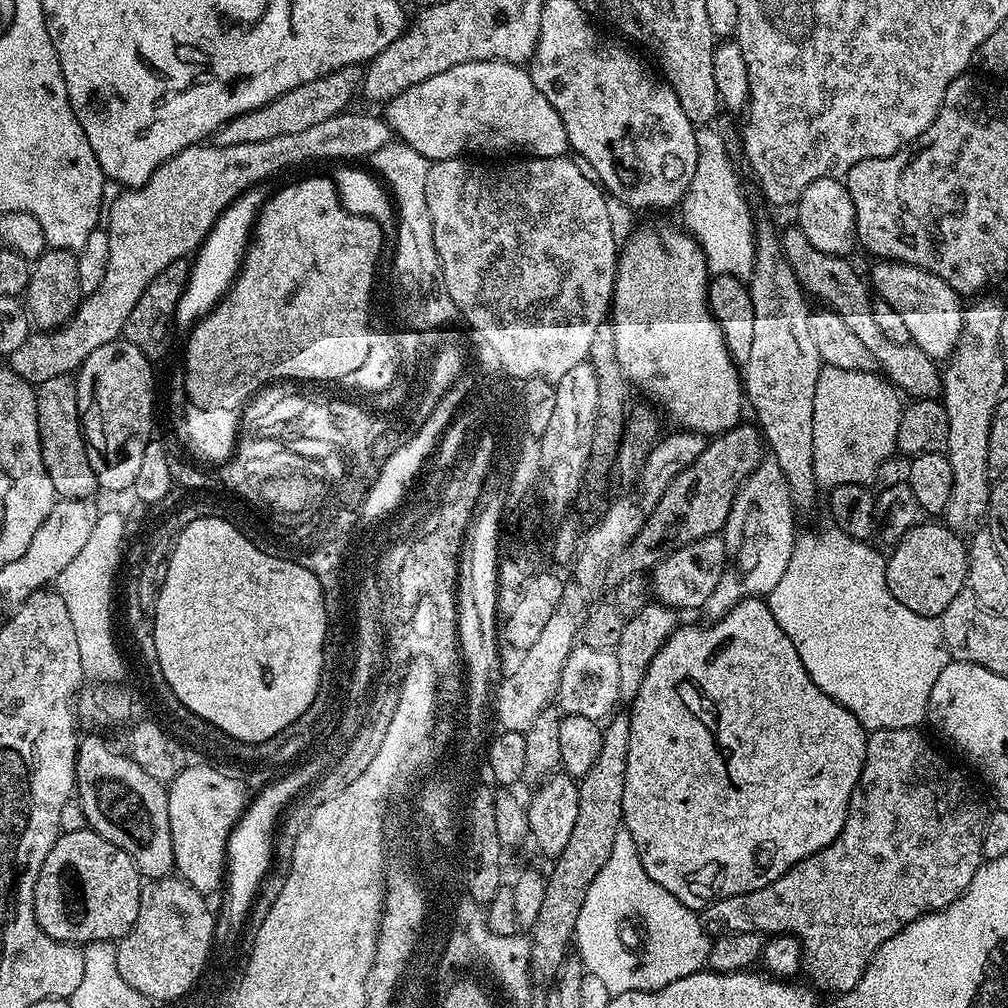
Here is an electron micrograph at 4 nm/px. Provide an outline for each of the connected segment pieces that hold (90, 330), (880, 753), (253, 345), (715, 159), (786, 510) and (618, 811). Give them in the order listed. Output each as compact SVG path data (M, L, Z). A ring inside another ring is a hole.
M352 111L339 112L334 118L326 118L326 122L318 122L318 126L310 126L310 130L302 130L302 134L282 134L266 142L246 142L242 146L218 146L215 142L192 144L177 156L171 156L162 166L158 166L142 187L121 191L106 212L110 262L106 262L106 278L102 278L102 286L98 286L94 294L81 299L73 316L55 331L37 331L29 335L28 341L7 357L8 368L23 376L33 386L39 386L55 376L75 373L84 360L90 358L94 350L98 350L98 346L106 346L123 333L126 318L130 318L130 310L134 310L138 298L142 298L142 290L150 286L154 274L162 274L162 270L166 270L172 260L191 257L207 238L208 231L212 229L221 212L226 211L246 189L265 183L272 178L268 176L290 167L291 164L300 164L303 160L356 162L359 156L371 157L374 150L393 143L392 127L383 115L367 116L364 112Z
M883 728L869 735L862 774L858 778L856 789L850 798L846 822L842 826L838 838L834 842L830 842L830 846L818 850L812 856L795 864L790 870L786 870L786 874L782 874L774 882L770 882L770 886L707 905L702 912L704 931L709 934L753 931L761 934L797 936L804 948L805 957L802 964L806 972L808 968L809 978L807 977L807 979L817 989L825 988L828 992L836 992L835 994L849 992L858 982L858 978L862 978L866 966L872 961L872 955L876 953L878 946L882 946L882 942L894 938L894 934L901 932L907 924L914 922L924 913L937 912L939 908L950 906L966 890L966 886L970 886L974 874L985 861L983 852L985 821L986 811L984 812L983 806L980 805L979 798L972 793L967 778L954 765L948 764L947 758L920 733L920 730L916 728Z
M312 176L309 180L300 180L297 184L288 184L285 188L277 187L269 196L268 201L264 203L263 208L260 209L259 216L256 217L256 226L252 230L252 238L248 246L247 252L244 253L244 260L240 264L240 270L236 274L236 279L232 281L232 287L229 288L228 293L223 300L187 333L188 349L184 352L184 378L182 378L182 388L191 388L192 397L195 397L197 404L208 405L214 408L230 408L233 404L240 402L247 405L249 401L256 395L256 393L265 385L271 385L273 382L289 382L288 380L305 380L311 382L315 376L340 376L340 372L352 372L352 368L356 368L356 364L360 364L360 360L364 360L364 352L368 352L368 336L373 329L368 324L368 303L372 300L372 279L376 276L376 263L380 260L380 247L386 241L386 236L380 230L379 224L370 217L359 216L358 214L348 213L344 208L342 202L339 200L339 195L336 192L336 186L328 176Z
M715 127L696 128L698 166L694 166L694 178L688 187L688 194L682 201L684 224L691 235L700 243L712 276L751 277L756 257L756 229L752 224L752 212L748 200L740 189L740 182L732 170L724 140L715 132Z
M761 459L759 466L736 491L732 509L722 529L728 563L714 594L706 598L702 609L709 621L722 619L738 602L767 597L774 586L778 586L782 574L786 574L786 566L790 566L790 554L796 545L796 516L798 512L792 507L782 466L778 466L776 459Z
M613 715L603 725L600 733L600 749L594 766L579 781L578 818L571 831L570 840L560 856L555 857L552 873L547 873L542 894L542 910L530 926L532 943L531 978L533 981L548 980L559 973L565 956L576 934L578 910L586 902L586 890L590 882L606 866L614 838L622 830L622 790L626 782L626 754L630 750L630 722L627 715ZM608 724L608 725L607 725Z

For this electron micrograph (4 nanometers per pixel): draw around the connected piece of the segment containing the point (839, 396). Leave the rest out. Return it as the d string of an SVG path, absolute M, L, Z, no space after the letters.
M821 367L814 386L814 478L821 489L831 490L840 484L867 485L891 452L897 451L896 439L902 411L901 393L883 375L858 370Z

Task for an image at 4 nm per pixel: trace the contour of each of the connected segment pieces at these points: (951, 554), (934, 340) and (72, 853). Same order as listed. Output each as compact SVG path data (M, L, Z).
M922 522L918 526L914 526L897 542L896 547L891 549L890 555L887 557L884 573L890 594L894 594L894 598L898 602L902 602L902 606L914 610L914 614L938 618L944 613L946 606L950 606L950 602L954 602L958 593L965 591L968 582L968 545L963 539L960 541L961 537L953 532L947 524L943 522L928 523Z
M876 262L870 284L879 299L898 310L902 323L910 329L912 343L918 345L929 358L944 362L955 353L952 352L955 348L957 351L962 340L960 328L962 332L966 324L966 312L963 307L960 309L961 297L950 285L942 282L942 278L909 264Z
M85 827L77 832L65 832L54 842L42 870L38 870L38 882L34 886L34 914L42 930L55 940L67 940L73 944L91 944L93 940L119 941L134 926L138 918L142 877L136 864L116 844L111 844Z

